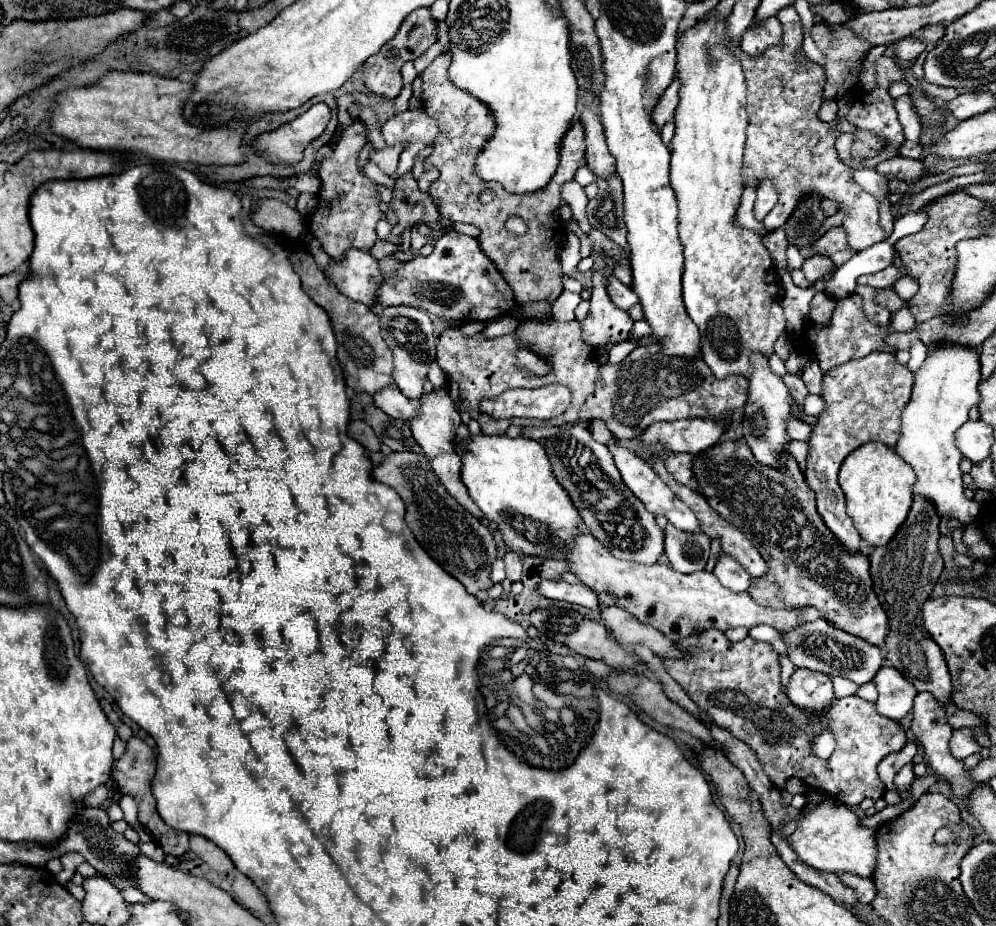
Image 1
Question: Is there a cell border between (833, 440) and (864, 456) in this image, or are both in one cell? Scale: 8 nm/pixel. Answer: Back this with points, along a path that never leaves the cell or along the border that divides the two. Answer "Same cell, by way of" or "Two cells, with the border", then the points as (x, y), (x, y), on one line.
Two cells, with the border (846, 508), (846, 499), (838, 482), (838, 474), (843, 461), (853, 451), (870, 442), (881, 442), (891, 447), (891, 449), (895, 448)

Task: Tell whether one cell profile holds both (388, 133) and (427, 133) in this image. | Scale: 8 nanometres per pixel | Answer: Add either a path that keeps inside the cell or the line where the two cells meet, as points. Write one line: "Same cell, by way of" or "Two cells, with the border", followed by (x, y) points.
Same cell, by way of (394, 129), (404, 137), (415, 129)

